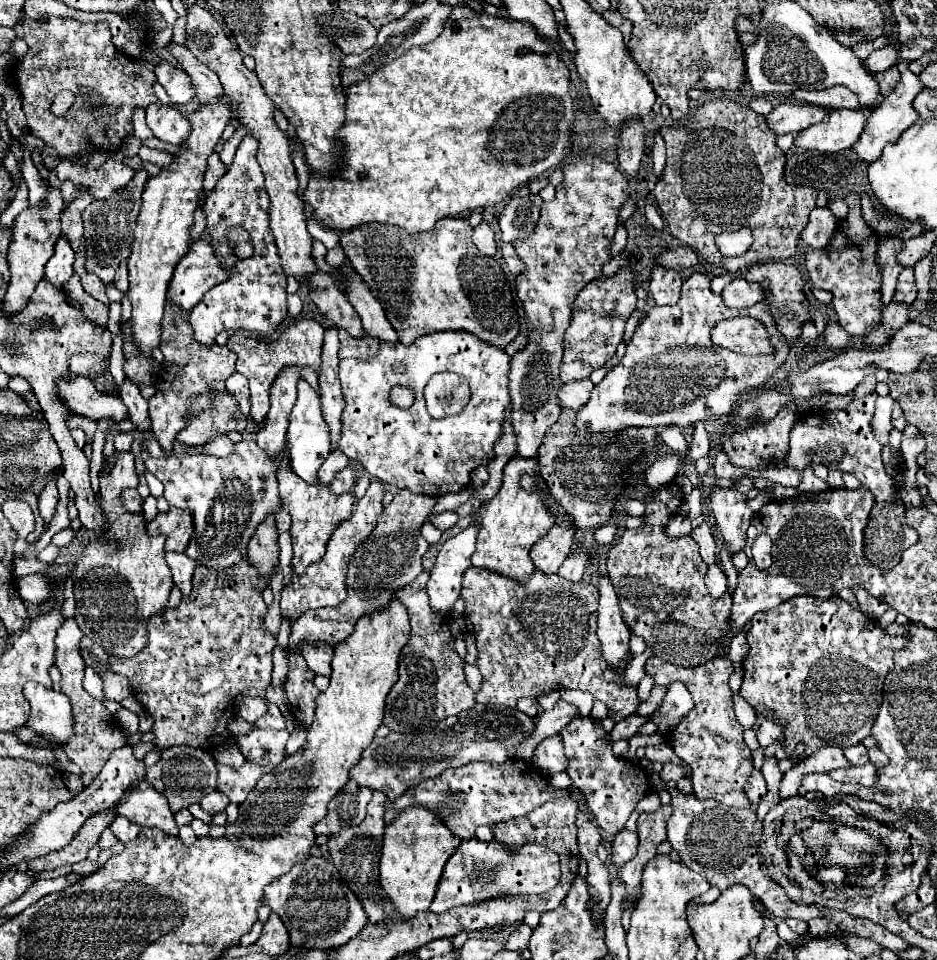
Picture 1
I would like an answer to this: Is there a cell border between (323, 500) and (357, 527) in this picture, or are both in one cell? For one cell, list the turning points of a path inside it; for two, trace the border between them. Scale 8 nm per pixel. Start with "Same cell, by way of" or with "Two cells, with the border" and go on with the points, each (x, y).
Two cells, with the border (295, 576), (305, 575), (306, 570), (311, 565), (318, 563), (323, 558), (331, 540), (331, 535), (334, 535), (337, 527), (351, 520), (356, 500)

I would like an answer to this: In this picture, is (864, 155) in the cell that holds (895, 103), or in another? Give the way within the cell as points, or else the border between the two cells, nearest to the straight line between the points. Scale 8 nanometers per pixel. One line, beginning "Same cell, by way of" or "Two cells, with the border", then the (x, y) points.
Same cell, by way of (900, 102), (883, 135)

